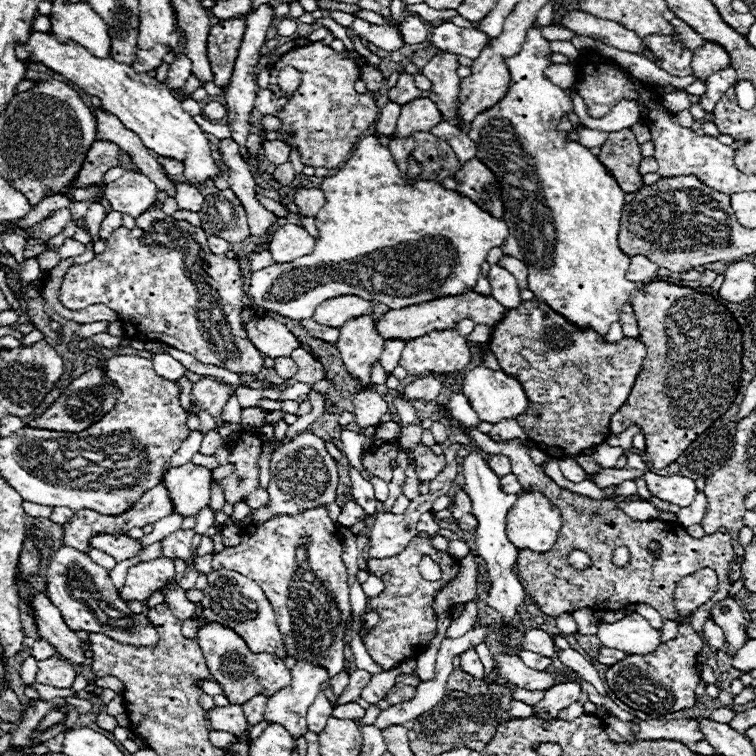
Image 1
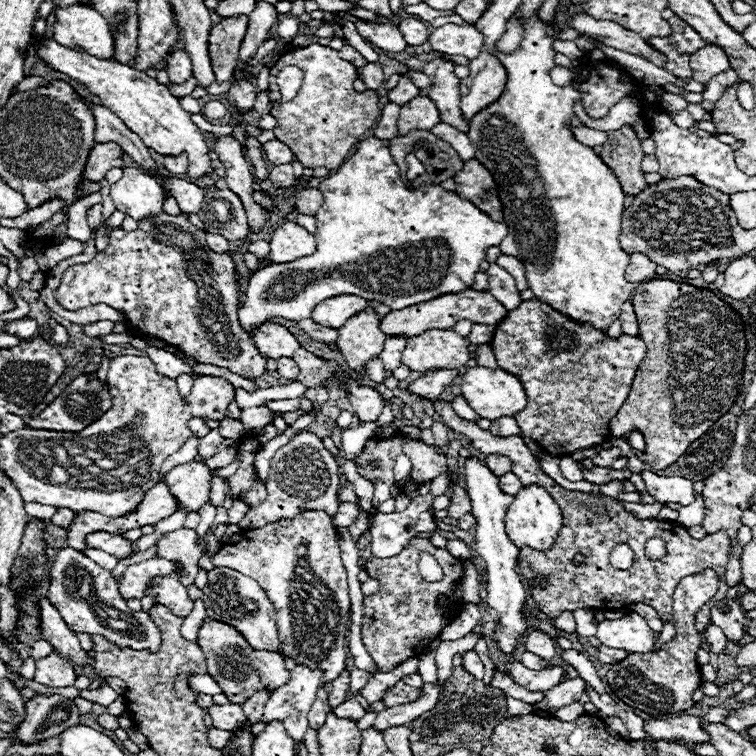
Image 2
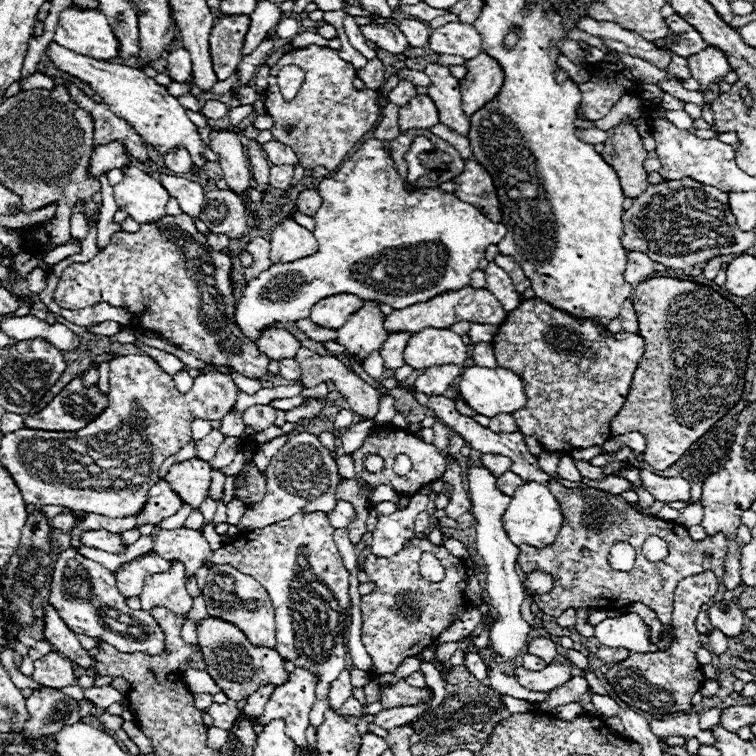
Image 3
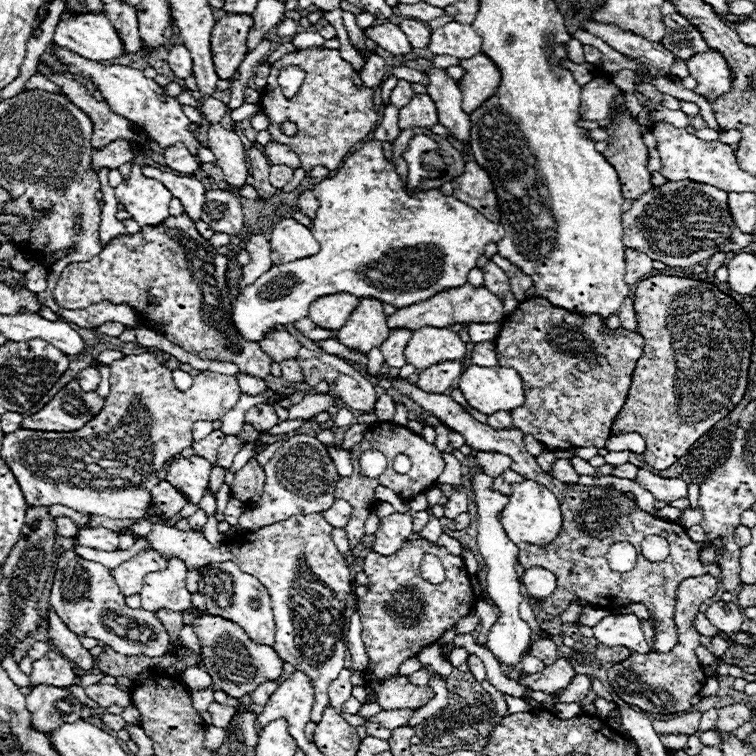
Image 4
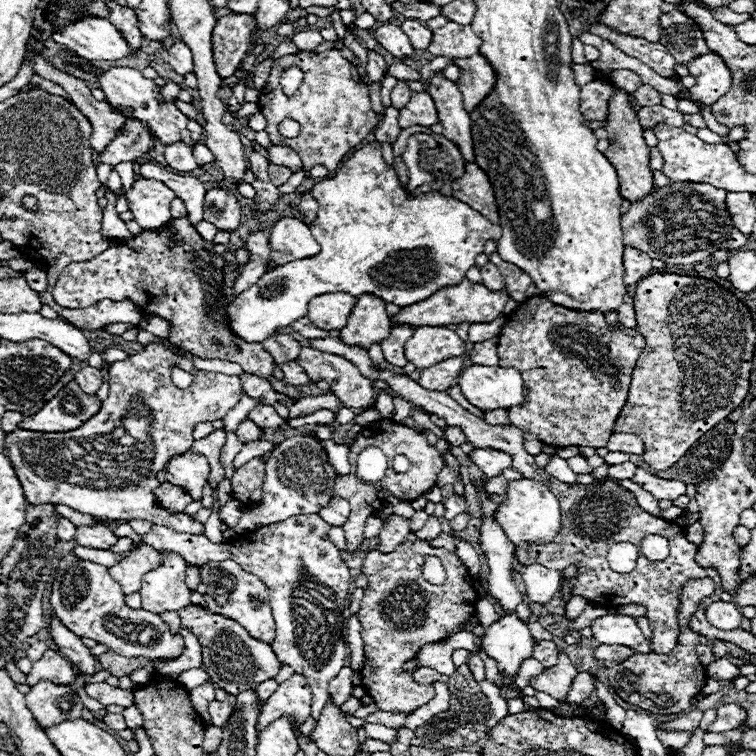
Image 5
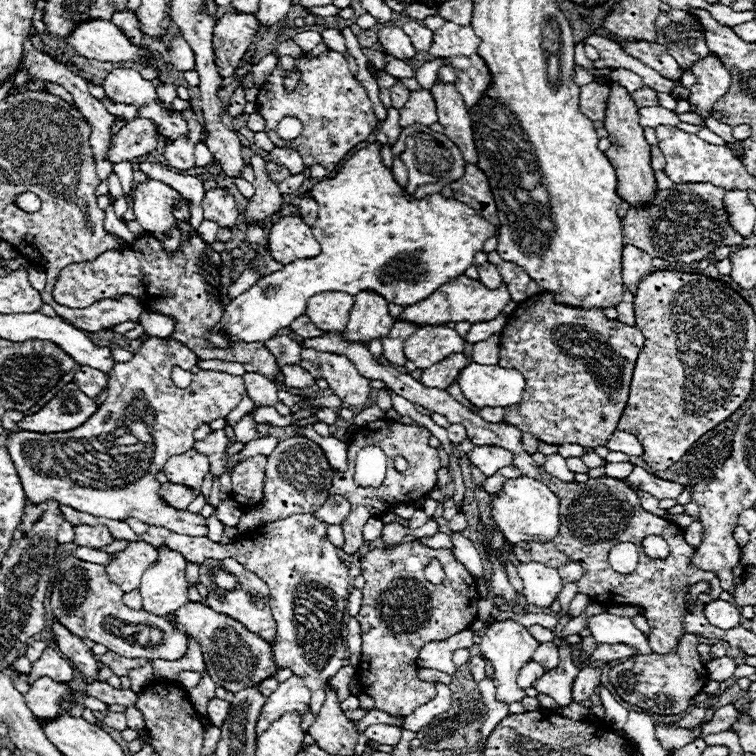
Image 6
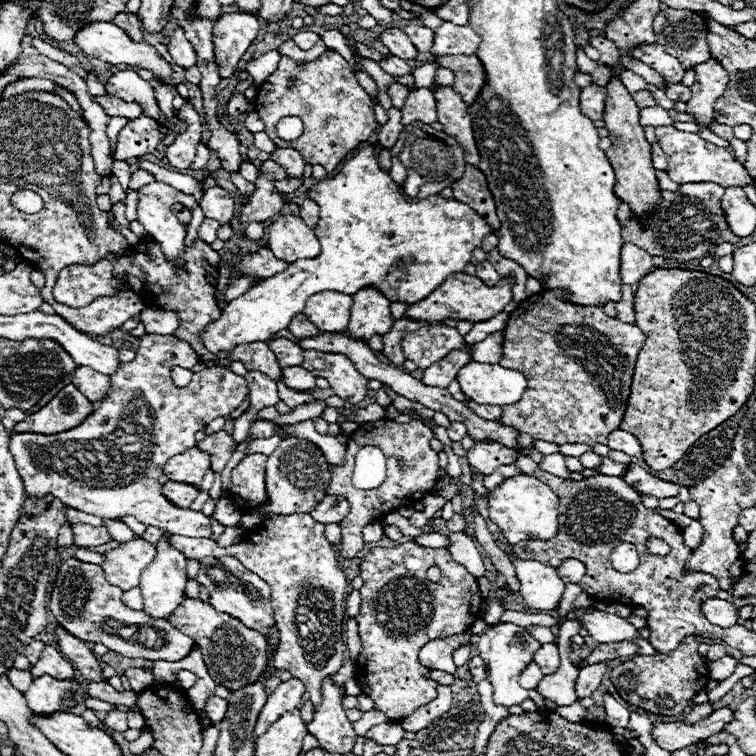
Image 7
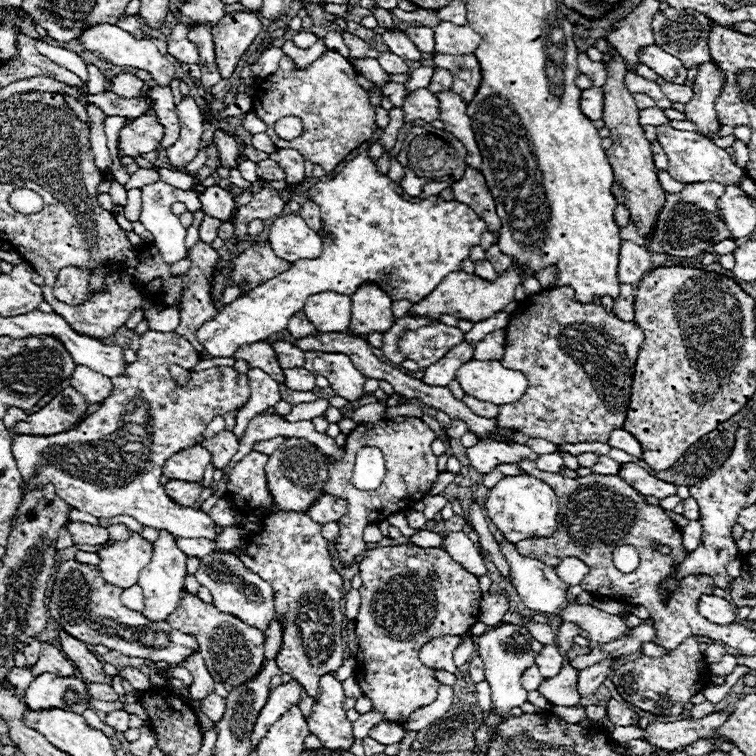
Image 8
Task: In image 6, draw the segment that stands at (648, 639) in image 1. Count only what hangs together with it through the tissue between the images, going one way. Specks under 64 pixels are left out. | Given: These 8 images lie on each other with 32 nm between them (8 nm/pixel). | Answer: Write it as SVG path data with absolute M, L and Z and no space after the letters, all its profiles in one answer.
M596 614L590 616L586 628L600 644L632 644L640 650L640 654L652 654L654 650L648 644L648 638L632 624L630 618L614 616L614 614Z

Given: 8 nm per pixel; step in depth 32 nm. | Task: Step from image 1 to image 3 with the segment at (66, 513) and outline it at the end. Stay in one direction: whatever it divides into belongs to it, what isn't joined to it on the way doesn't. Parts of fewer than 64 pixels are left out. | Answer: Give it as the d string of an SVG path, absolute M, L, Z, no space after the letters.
M58 514L58 516L52 518L52 526L70 536L74 526L76 526L76 522L74 522L74 516L70 516L70 514Z

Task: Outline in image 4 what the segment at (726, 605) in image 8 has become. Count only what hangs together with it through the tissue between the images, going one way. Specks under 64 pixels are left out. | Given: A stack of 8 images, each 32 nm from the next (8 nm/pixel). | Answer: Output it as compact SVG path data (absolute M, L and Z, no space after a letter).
M722 600L710 604L710 608L706 610L706 618L714 628L722 632L738 632L744 622L744 614L734 602L722 602Z

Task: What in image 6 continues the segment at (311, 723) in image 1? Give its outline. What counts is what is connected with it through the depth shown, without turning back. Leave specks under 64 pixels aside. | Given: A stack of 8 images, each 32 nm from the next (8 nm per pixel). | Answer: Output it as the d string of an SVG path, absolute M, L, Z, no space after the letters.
M294 514L290 518L282 518L282 520L274 520L270 524L264 524L252 532L246 532L240 542L234 544L226 544L220 546L218 542L212 542L206 536L182 536L182 534L174 534L170 530L164 530L160 526L150 526L146 534L142 534L142 540L146 540L152 546L160 546L166 544L170 550L180 552L188 562L198 562L202 564L206 558L214 558L214 560L222 560L222 558L236 558L246 570L258 574L258 578L262 578L268 588L270 588L270 604L272 604L272 614L276 620L276 642L272 646L274 652L274 660L276 666L282 668L290 668L296 676L300 676L310 694L310 708L314 712L314 716L318 714L318 710L322 708L324 702L324 684L346 664L348 658L348 650L346 650L346 642L342 630L344 630L344 614L346 614L346 600L348 600L348 588L350 588L350 576L348 576L348 568L340 562L338 558L338 548L334 544L328 542L326 538L326 524L316 520L312 514Z

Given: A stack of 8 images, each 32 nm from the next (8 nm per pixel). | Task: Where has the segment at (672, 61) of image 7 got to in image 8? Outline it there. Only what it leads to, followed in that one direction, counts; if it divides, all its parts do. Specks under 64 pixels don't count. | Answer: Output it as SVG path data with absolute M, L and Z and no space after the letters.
M652 44L646 50L640 52L640 62L646 64L648 68L652 68L658 76L662 76L668 82L674 84L686 84L686 76L688 76L688 68L674 58L672 54L664 52L660 46Z

